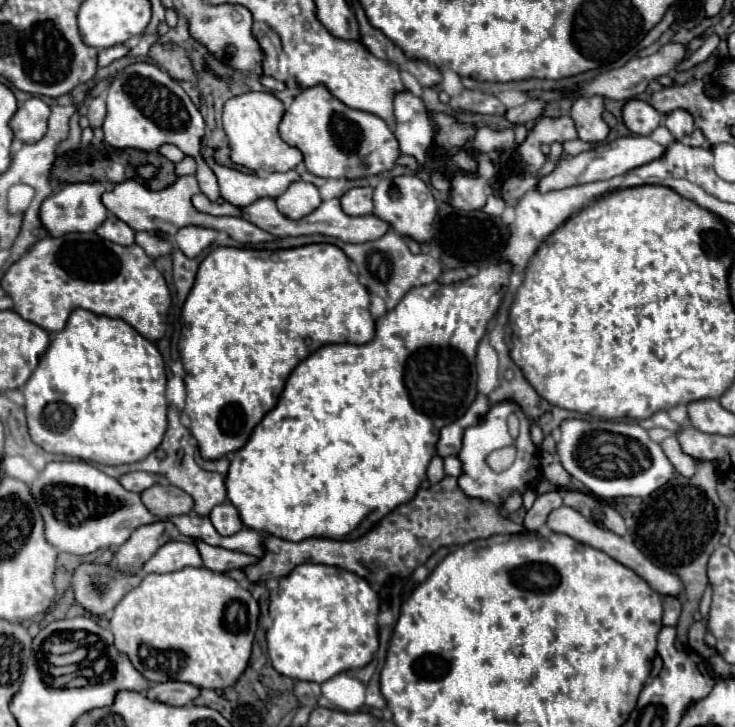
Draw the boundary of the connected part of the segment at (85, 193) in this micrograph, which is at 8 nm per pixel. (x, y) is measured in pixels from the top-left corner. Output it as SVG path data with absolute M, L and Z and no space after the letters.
M77 183L63 187L57 195L51 195L43 201L39 217L43 227L53 237L61 237L63 233L89 233L95 231L107 217L107 209L101 203L101 193L105 191L103 183Z

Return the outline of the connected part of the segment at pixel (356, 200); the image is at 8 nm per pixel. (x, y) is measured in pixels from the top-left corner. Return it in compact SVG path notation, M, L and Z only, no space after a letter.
M353 187L341 197L341 207L347 215L373 213L373 187Z

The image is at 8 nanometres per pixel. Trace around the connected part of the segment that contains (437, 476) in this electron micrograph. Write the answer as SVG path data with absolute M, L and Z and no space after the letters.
M435 455L435 457L431 459L431 463L429 463L427 479L429 479L429 483L433 485L433 483L439 483L443 477L445 477L445 471L443 471L443 459Z

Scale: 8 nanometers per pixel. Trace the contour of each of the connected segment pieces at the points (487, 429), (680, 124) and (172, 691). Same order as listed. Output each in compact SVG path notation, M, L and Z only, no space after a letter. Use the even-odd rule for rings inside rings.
M499 401L499 403L491 405L491 409L479 419L477 425L467 427L463 431L463 447L457 457L459 457L459 461L463 461L463 477L457 479L463 493L467 493L467 497L479 497L481 501L491 501L493 505L501 505L515 491L523 495L529 489L529 471L541 471L539 449L531 441L531 433L529 433L529 419L525 417L525 413L521 411L521 407L515 401ZM511 413L515 413L519 419L519 435L517 437L513 437L509 433L507 417ZM501 447L515 447L517 455L515 455L515 461L509 469L495 473L485 463L485 457L491 451L501 449Z
M683 109L671 111L671 113L665 117L665 125L667 125L667 129L673 133L673 137L675 137L677 141L685 139L685 137L691 135L693 129L695 129L695 123L693 123L691 113L687 113L687 111L683 111Z
M167 681L153 685L147 691L149 699L167 703L167 705L187 705L199 697L199 687L191 683L179 683L179 681Z

